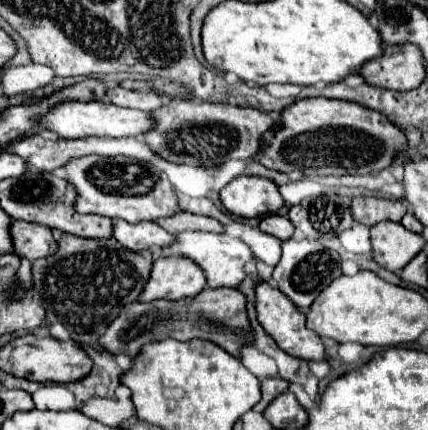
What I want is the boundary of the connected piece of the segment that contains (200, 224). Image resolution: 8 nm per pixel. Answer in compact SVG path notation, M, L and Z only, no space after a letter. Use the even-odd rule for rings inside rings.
M177 212L177 216L171 216L167 220L157 220L157 224L173 236L177 236L179 232L187 232L187 230L217 232L217 234L223 232L223 224L219 220L207 218L207 216L197 216L191 212Z

